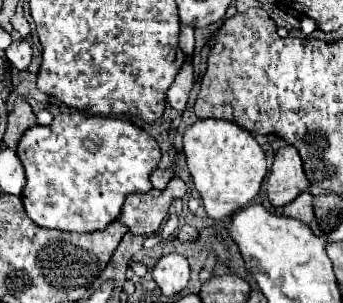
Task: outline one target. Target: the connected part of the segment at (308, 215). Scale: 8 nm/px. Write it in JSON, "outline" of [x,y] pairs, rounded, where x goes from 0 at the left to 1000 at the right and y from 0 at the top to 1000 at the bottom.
{"outline":[[[904,630],[880,637],[880,644],[875,644],[875,650],[863,650],[851,670],[840,670],[840,677],[828,683],[828,703],[822,703],[822,710],[845,716],[845,723],[869,723],[869,729],[892,736],[892,743],[915,762],[915,776],[933,776],[927,736],[915,729],[915,696],[910,696],[910,644],[904,644]]]}

